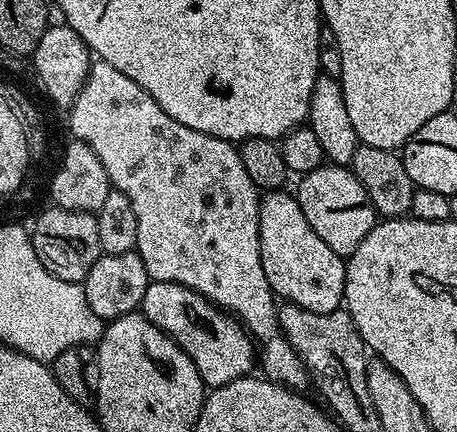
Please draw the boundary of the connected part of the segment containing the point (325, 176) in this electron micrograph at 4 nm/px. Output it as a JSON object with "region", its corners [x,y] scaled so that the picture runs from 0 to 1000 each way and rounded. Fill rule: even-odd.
{"region":[[[709,377],[700,389],[665,400],[646,438],[654,477],[663,486],[663,505],[681,514],[681,532],[733,579],[748,597],[777,588],[786,560],[803,551],[816,521],[827,516],[825,488],[803,458],[803,440],[777,412],[770,387],[742,380]]]}

